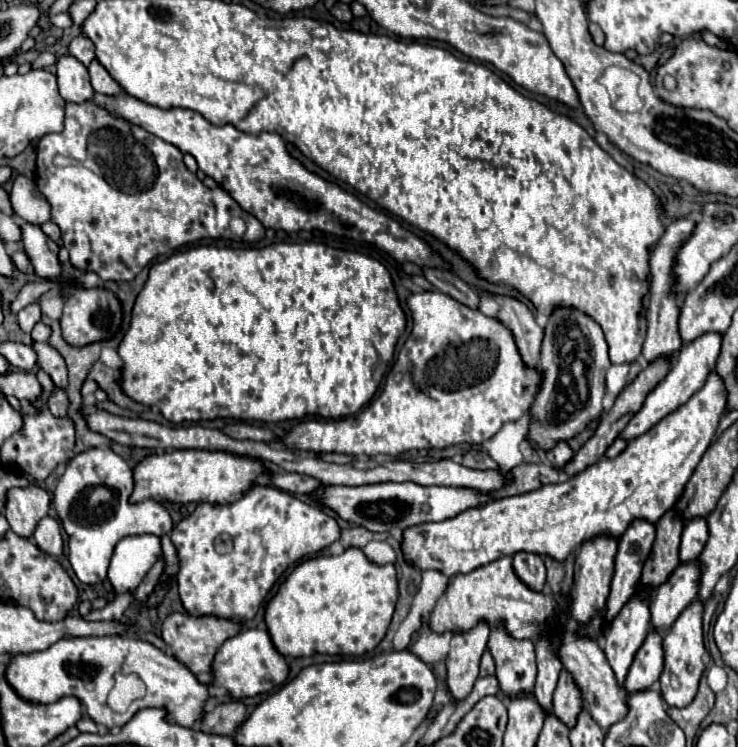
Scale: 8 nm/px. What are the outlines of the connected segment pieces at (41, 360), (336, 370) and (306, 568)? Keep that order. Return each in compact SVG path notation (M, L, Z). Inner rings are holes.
M36 342L34 350L38 354L38 366L52 378L52 382L58 388L66 388L68 372L66 372L64 358L48 342Z
M304 242L304 244L274 244L266 248L216 248L216 246L198 246L190 250L180 250L168 260L158 262L150 268L144 288L136 296L132 308L130 328L126 330L118 356L124 362L120 370L120 388L134 402L144 406L158 406L168 422L198 422L198 420L216 420L216 418L234 418L234 420L260 420L260 422L282 422L298 420L304 416L320 418L344 418L356 414L364 408L374 392L380 386L380 380L394 356L394 346L400 334L406 328L406 316L398 304L398 296L392 286L388 270L374 258L344 252L322 243Z
M348 548L340 556L316 556L300 562L266 604L264 622L274 648L282 656L360 656L374 650L386 636L396 600L394 566L372 564L360 548Z

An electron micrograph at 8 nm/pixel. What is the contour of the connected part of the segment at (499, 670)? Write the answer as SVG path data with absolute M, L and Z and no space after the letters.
M504 624L492 628L488 650L496 660L496 678L500 682L502 698L516 696L518 692L530 692L536 680L536 656L534 642L518 640L508 634Z

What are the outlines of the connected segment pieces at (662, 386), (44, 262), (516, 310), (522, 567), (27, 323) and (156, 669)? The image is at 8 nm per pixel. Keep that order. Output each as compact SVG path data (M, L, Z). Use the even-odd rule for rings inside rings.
M706 332L706 334L698 336L696 340L684 344L682 350L680 350L680 354L678 354L678 358L674 360L674 364L672 364L668 376L648 394L648 398L646 398L642 410L640 410L640 412L628 422L628 426L624 428L622 438L624 438L624 440L638 438L640 434L648 432L654 424L658 424L664 416L668 416L668 414L674 412L676 408L684 406L684 404L690 400L690 396L692 396L694 392L698 392L698 390L704 386L708 374L716 368L716 360L718 360L718 356L720 356L720 346L722 346L722 336L720 336L718 332Z
M22 224L24 252L28 254L34 272L40 278L54 280L60 278L60 262L56 242L52 242L36 224Z
M496 296L494 300L500 304L500 320L504 326L510 328L524 364L536 368L540 360L540 344L544 338L544 330L536 324L532 312L516 298Z
M516 552L512 562L514 574L532 590L542 592L546 584L546 566L542 556L530 552Z
M30 304L30 306L22 308L22 310L18 312L18 322L20 322L22 332L30 334L32 328L34 328L34 324L40 322L40 316L42 316L42 314L40 314L40 304Z
M122 636L62 638L44 652L16 654L6 666L6 680L22 700L34 704L52 704L62 696L76 696L80 704L86 706L86 714L108 730L120 728L142 708L164 708L170 724L194 728L202 718L202 708L208 700L206 686L200 684L182 662L174 660L174 656L160 652L150 642ZM116 672L136 674L146 686L146 696L136 700L124 714L116 714L106 706L106 696L114 684L112 674Z

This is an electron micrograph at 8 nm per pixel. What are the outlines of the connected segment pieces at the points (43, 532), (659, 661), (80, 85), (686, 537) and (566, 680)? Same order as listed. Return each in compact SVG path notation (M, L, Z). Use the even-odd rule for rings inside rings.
M46 516L36 524L36 530L32 534L32 540L36 542L36 546L48 554L58 558L64 550L64 542L62 542L62 532L60 532L60 524L56 522L56 518Z
M650 628L642 648L638 648L638 656L634 656L634 664L630 666L624 688L628 692L638 692L650 688L662 674L664 668L664 650L662 650L662 634Z
M64 54L56 60L56 78L58 78L58 88L60 96L68 102L82 102L82 100L92 100L92 86L90 86L90 76L86 72L86 66L78 62L74 56Z
M692 518L686 522L682 530L682 544L680 544L680 560L690 562L700 556L708 540L708 524L706 518Z
M562 668L560 678L558 678L558 686L554 690L554 698L552 698L552 712L566 724L566 726L574 726L574 720L578 718L578 712L582 710L582 692L578 688L578 684L574 682L574 676Z

